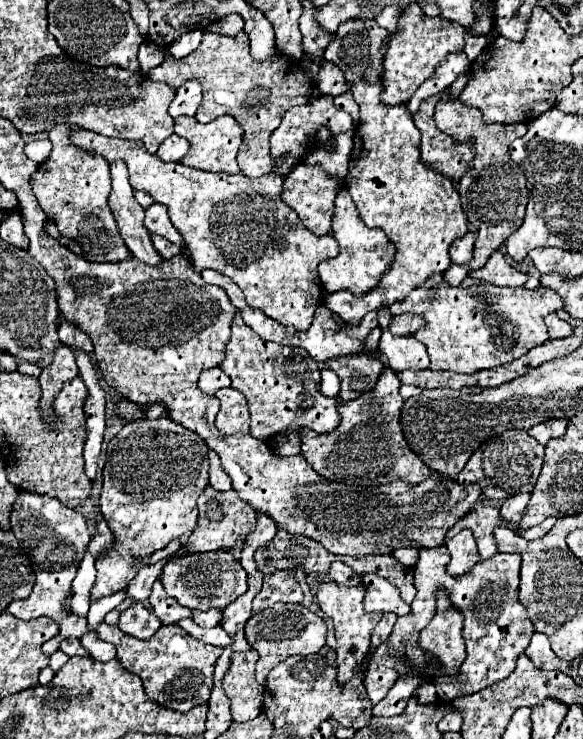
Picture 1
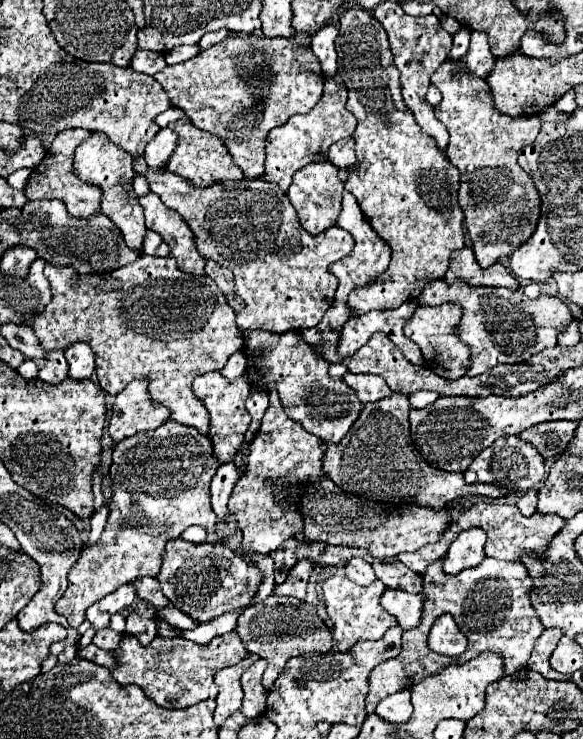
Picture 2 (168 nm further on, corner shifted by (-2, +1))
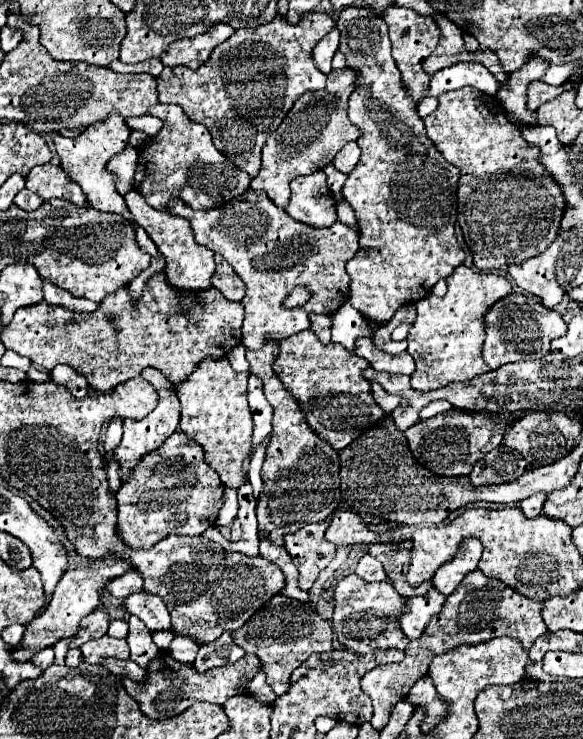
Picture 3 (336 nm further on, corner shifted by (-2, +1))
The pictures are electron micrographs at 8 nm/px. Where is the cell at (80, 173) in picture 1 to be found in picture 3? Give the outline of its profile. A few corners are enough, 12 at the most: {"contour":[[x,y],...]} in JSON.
{"contour":[[59,165],[33,167],[25,187],[45,201],[87,205],[81,187]]}

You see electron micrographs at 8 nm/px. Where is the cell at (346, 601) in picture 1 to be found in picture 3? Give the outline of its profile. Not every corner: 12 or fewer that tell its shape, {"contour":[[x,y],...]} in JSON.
{"contour":[[389,579],[335,589],[333,629],[355,653],[403,651],[407,605]]}

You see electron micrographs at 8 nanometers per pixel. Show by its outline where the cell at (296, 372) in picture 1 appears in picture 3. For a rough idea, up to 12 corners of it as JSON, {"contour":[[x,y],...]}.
{"contour":[[311,329],[275,375],[333,449],[385,419],[369,363]]}

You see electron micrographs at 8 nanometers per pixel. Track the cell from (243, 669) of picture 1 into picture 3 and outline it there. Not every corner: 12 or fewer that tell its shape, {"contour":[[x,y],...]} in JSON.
{"contour":[[263,671],[251,681],[249,695],[261,703],[273,703],[271,687]]}

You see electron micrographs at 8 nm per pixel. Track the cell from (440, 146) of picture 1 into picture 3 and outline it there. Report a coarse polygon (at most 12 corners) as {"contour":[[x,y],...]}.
{"contour":[[387,9],[399,71],[419,103],[431,77],[423,63],[439,43],[433,19]]}

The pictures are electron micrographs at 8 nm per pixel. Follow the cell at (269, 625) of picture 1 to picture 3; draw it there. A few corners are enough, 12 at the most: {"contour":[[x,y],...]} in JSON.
{"contour":[[285,595],[257,611],[233,641],[259,657],[285,695],[291,671],[333,649],[333,629]]}

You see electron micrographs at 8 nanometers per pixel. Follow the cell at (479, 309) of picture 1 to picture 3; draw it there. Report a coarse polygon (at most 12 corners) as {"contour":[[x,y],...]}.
{"contour":[[511,293],[485,317],[491,369],[541,359],[567,323]]}

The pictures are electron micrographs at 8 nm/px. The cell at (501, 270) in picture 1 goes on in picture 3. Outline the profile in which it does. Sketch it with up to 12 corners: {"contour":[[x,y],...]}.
{"contour":[[465,265],[445,297],[417,301],[411,387],[439,389],[491,371],[483,317],[513,291]]}

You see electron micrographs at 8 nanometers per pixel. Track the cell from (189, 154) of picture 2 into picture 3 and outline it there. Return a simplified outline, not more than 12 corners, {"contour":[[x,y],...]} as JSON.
{"contour":[[179,105],[137,149],[133,189],[169,211],[221,207],[251,177]]}

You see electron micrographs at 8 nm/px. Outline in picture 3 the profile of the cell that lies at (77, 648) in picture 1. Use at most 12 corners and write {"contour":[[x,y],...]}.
{"contour":[[105,659],[113,675],[135,679],[137,683],[147,681],[147,671],[133,661]]}

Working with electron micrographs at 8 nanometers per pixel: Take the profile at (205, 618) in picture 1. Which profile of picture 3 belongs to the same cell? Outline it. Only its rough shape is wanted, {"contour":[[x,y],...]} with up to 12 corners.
{"contour":[[129,595],[123,609],[151,631],[171,629],[163,599]]}

